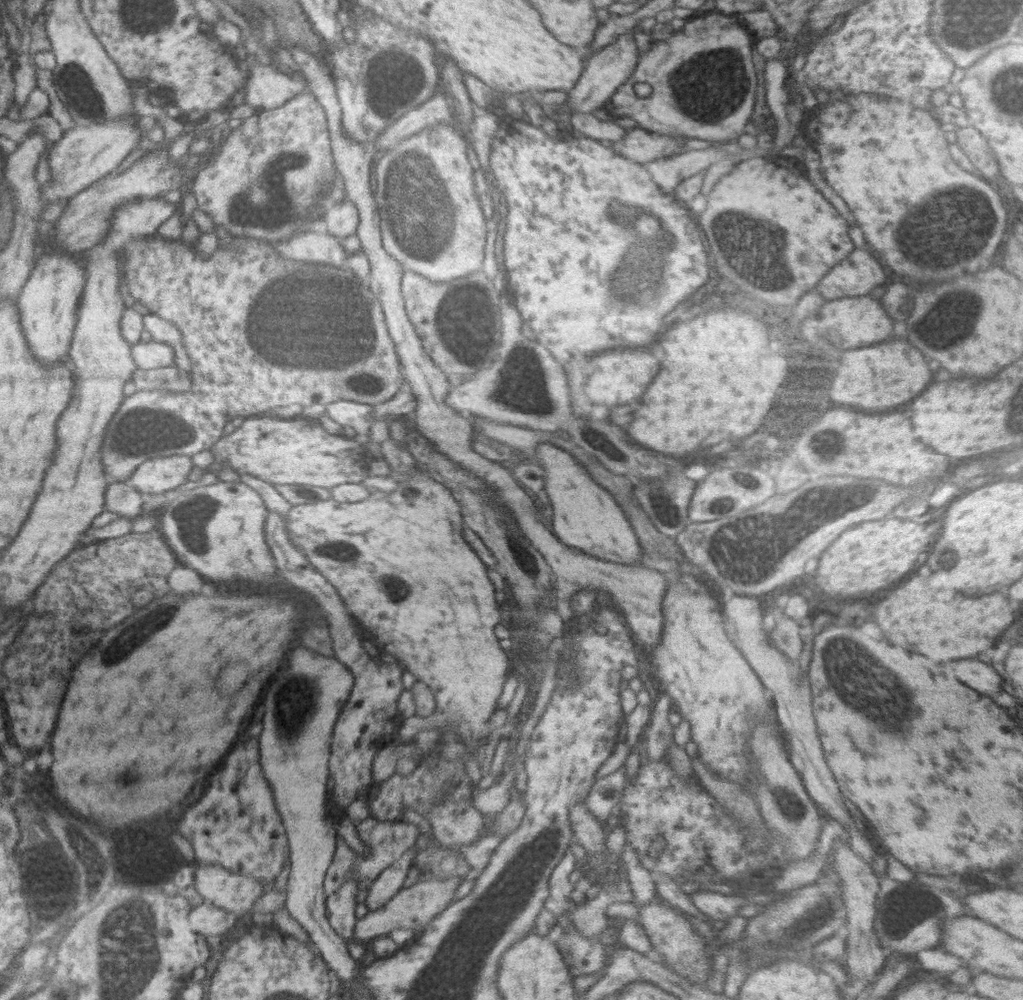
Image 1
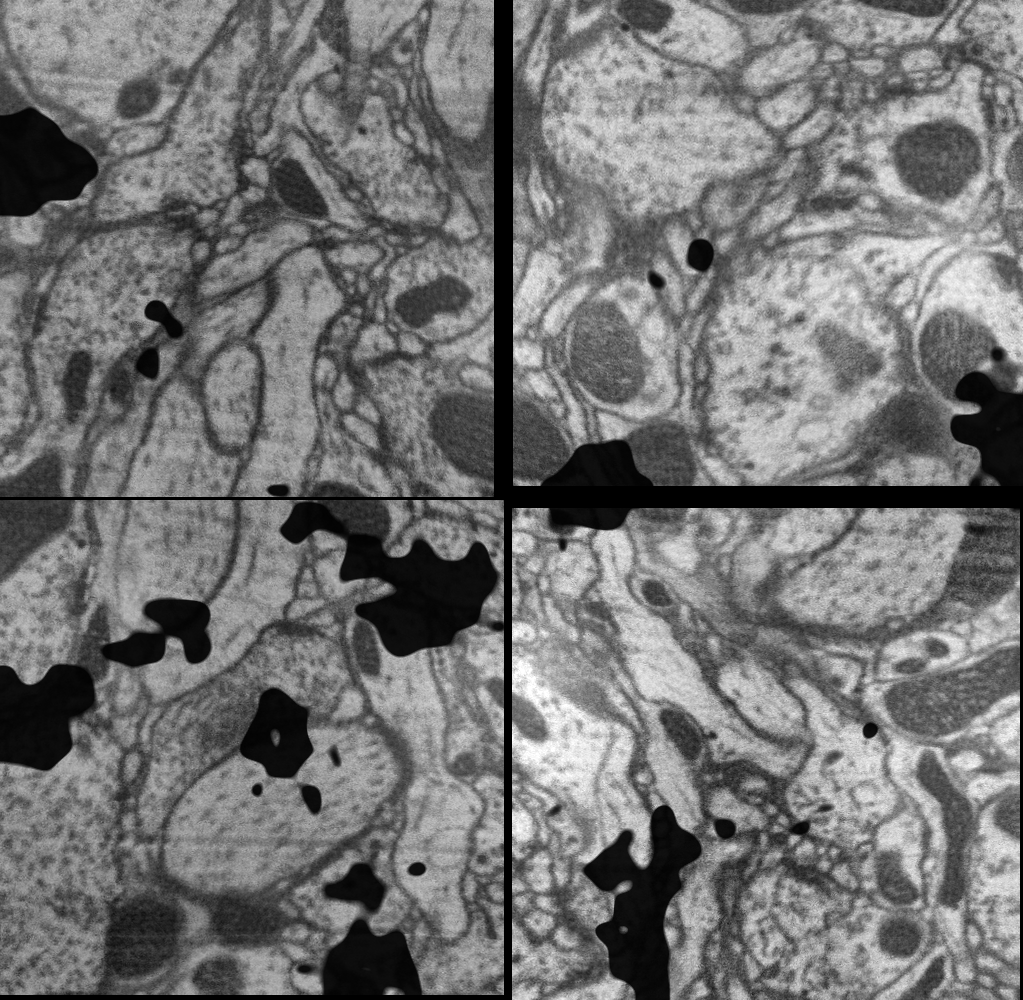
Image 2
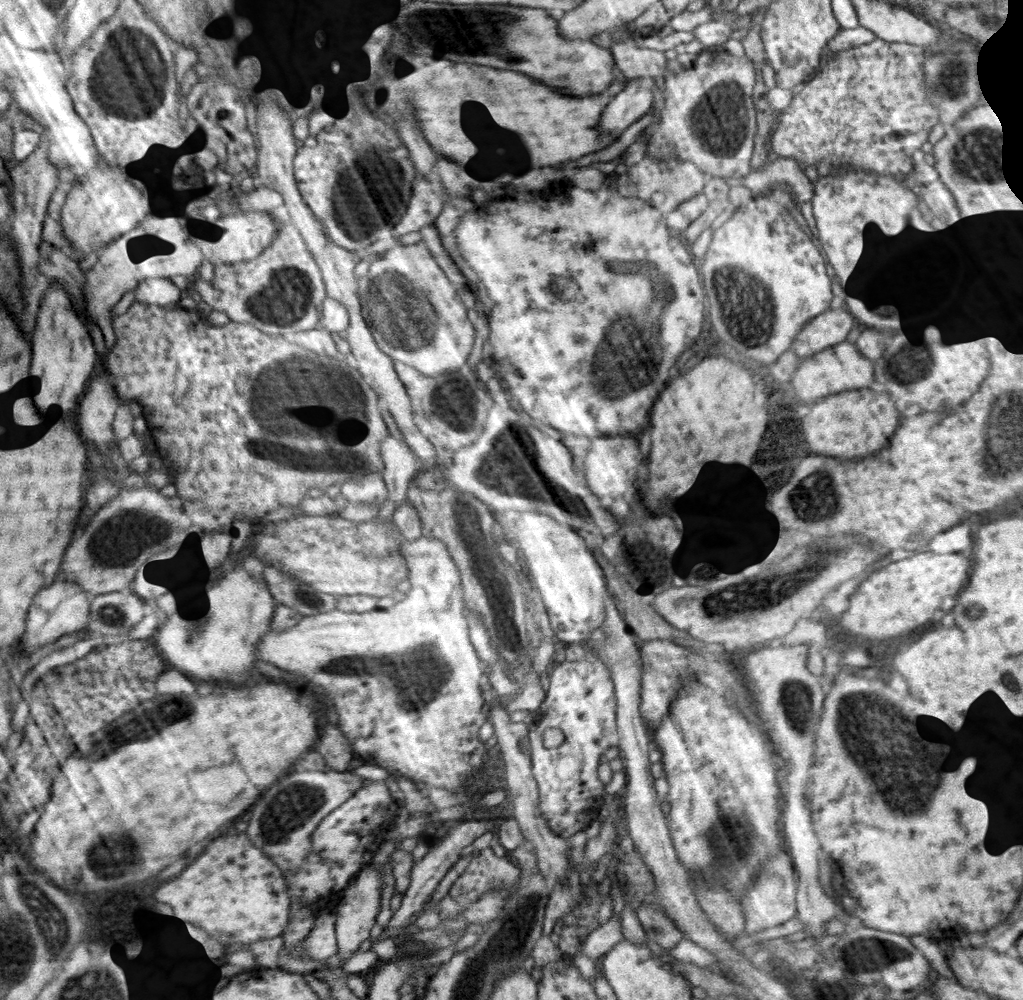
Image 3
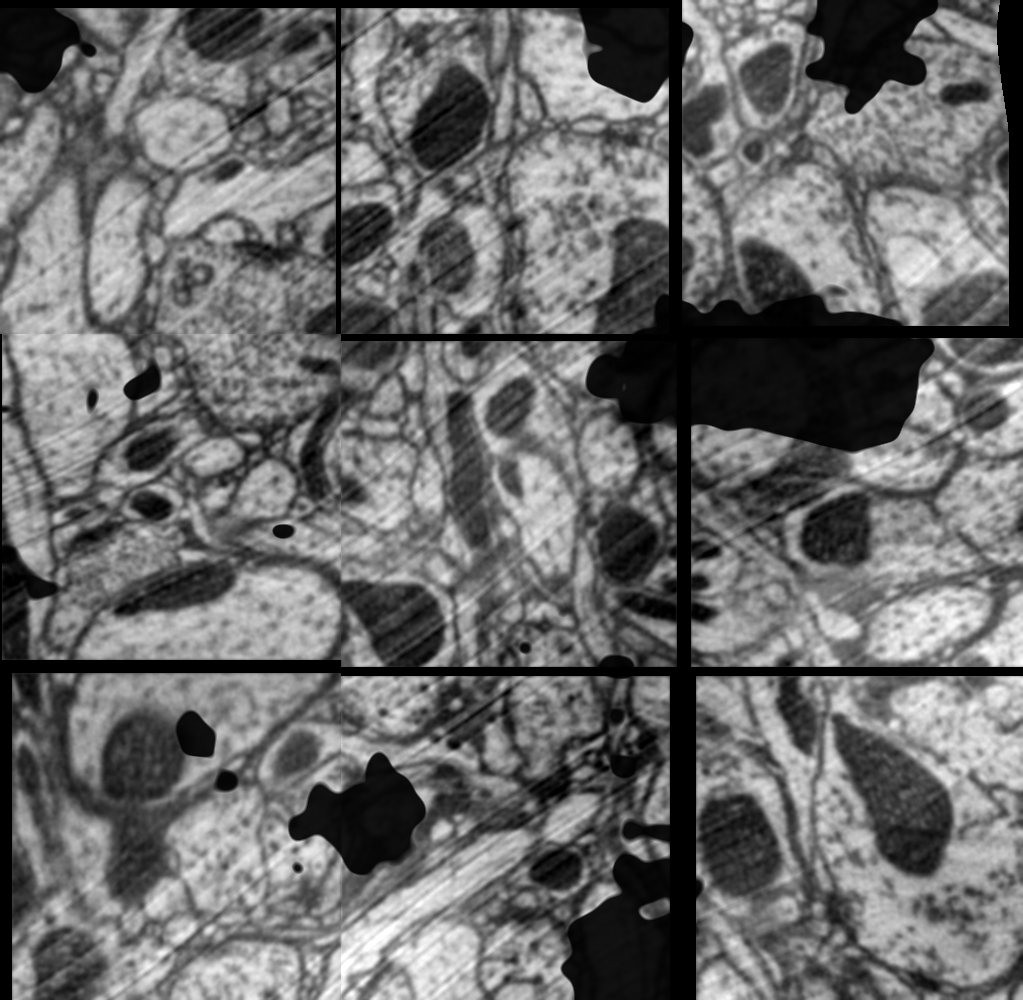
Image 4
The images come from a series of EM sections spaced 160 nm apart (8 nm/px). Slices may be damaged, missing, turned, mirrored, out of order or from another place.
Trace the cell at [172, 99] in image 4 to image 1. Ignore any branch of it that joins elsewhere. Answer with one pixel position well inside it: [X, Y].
[85, 155]

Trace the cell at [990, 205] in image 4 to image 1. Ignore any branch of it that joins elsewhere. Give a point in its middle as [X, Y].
[971, 140]

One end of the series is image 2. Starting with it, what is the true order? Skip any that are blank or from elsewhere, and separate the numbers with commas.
2, 1, 3, 4

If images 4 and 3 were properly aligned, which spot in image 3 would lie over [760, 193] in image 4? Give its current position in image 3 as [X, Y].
[730, 223]

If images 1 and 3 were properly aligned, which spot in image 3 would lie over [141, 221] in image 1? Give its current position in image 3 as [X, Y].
[139, 304]

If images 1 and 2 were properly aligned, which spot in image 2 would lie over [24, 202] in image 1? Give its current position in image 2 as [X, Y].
[221, 268]

